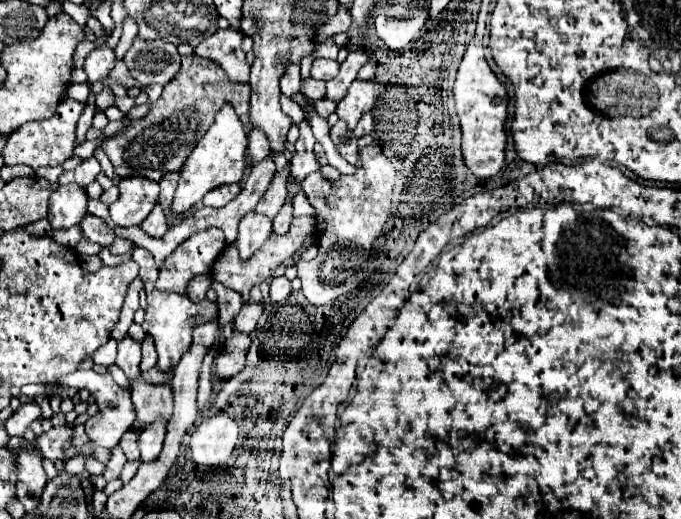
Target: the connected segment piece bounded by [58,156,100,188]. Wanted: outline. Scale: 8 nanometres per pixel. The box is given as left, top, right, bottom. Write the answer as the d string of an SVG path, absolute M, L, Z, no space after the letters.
M92 156L92 158L88 158L88 160L82 160L74 170L64 170L58 182L60 182L60 184L76 182L76 184L80 184L80 186L86 188L90 182L96 180L98 172L100 172L100 164L98 164L98 160Z

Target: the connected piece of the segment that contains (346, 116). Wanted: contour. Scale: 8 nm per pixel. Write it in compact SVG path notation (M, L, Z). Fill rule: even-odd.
M354 80L348 94L338 102L336 114L340 120L344 120L350 130L358 124L360 116L368 110L372 110L376 104L374 96L374 82L372 80Z

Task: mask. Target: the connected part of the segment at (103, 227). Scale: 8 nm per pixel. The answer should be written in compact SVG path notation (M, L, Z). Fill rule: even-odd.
M92 214L84 216L84 220L80 222L80 232L82 232L82 238L96 242L100 246L108 246L114 240L114 232L110 230L110 226L102 218Z

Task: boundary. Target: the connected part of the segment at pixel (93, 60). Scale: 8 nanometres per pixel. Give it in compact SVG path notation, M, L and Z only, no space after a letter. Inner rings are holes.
M106 44L94 48L94 50L88 54L86 62L84 62L84 70L86 70L86 74L88 74L88 82L92 84L92 82L96 82L96 80L106 78L108 72L112 70L114 62L116 62L116 54L114 54L112 48L108 48Z

